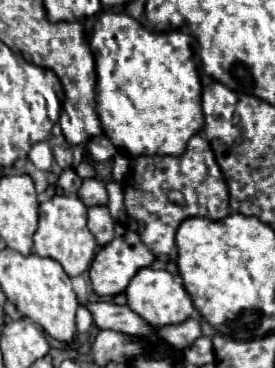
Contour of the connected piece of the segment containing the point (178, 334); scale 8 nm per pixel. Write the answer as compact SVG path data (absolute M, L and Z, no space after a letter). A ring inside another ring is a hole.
M186 319L184 323L178 323L178 325L160 327L156 333L158 333L160 341L164 341L170 347L174 347L176 351L188 349L202 335L200 333L200 325L198 325L196 319Z

